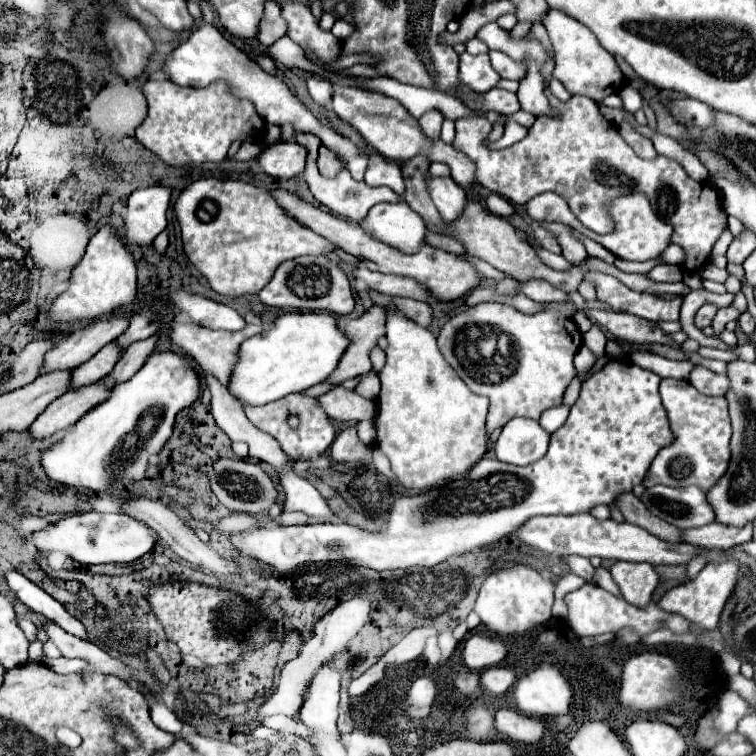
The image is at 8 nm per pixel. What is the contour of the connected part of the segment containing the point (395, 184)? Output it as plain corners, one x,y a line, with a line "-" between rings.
373,155
369,160
364,181
371,187
379,187
379,185
387,185
391,187
395,193
403,195
405,191
405,183
403,183
403,175
401,167
395,163
387,163
381,155

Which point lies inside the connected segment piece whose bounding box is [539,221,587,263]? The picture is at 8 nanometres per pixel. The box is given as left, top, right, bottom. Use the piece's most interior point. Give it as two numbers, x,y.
573,250

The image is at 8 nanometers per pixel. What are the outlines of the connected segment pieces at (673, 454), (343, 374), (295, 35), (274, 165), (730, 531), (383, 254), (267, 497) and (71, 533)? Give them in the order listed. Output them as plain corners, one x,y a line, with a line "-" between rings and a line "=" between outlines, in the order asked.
663,379
659,393
663,407
667,409
675,441
657,453
643,479
643,487
653,487
659,483
669,487
695,485
707,493
725,475
731,459
731,423
727,415
727,399
701,395
695,387
691,387
689,381
679,379
=
373,305
363,317
351,319
345,325
343,333
347,335
347,339
351,339
351,343
347,347
347,353
343,353
343,357
339,359
335,371
329,375
329,379
325,379
325,383
329,385
339,385
371,369
369,351
371,347
375,347
377,339
385,335
385,309
=
289,1
283,5
283,19
287,21
287,35
301,47
309,47
325,65
341,55
341,41
331,31
319,29
311,9
301,1
=
295,141
275,143
259,155
259,167
277,179
291,179
305,171
307,149
=
709,523
707,527
681,531
681,539
705,549
731,549
735,545
751,541
751,523
747,523
745,527
725,527
721,523
=
277,189
271,191
271,195
275,197
275,201
291,215
295,217
299,223
305,223
305,227
313,229
315,233
323,235
325,239
331,239
339,249
343,249
345,253
351,253
353,257
357,257
359,261
365,263
367,269
377,271
377,273
385,273
385,275
401,275
401,277
411,277
417,283
421,283
423,287
427,287
427,291
433,295
433,299
437,301
453,301
463,297
467,291
471,291
473,287
479,285
481,275
475,271
475,267
463,259
459,259
453,253
447,253
443,249
435,249
431,245
423,245
417,253
403,253
397,247
391,247
383,241
373,239
369,233
365,233
357,223
349,223
345,219
339,219
327,211
321,211
309,203
305,203
303,199
299,199
295,193
=
235,459
215,461
209,485
211,485
211,491
217,495
217,499
225,507
229,507
231,511
239,511
239,513
257,515
257,513
269,511
277,499
277,489
273,487
267,473
263,473
257,465
251,465
247,461
235,461
=
79,513
69,515
53,523
51,527
23,535
25,545
33,545
41,553
61,551
73,561
91,565
91,563
131,563
141,555
149,553
157,541
157,535
137,519
125,513

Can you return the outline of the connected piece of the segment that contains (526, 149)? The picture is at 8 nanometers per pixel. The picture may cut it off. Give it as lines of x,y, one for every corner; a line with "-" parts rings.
549,93
549,105
555,115
539,115
525,139
499,151
491,151
485,145
485,137
491,133
489,121
481,117
457,119
453,147
477,165
477,179
485,189
505,197
513,205
525,205
533,195
553,191
567,199
575,217
595,233
609,233
613,227
609,215
603,211
603,203
631,191
643,191
655,215
673,225
671,241
687,253
681,267
687,273
697,273
707,263
713,243
727,227
719,191
711,183
691,179
677,161
665,155
641,159
625,143
617,127
599,113
593,99
573,95
567,103
561,103

